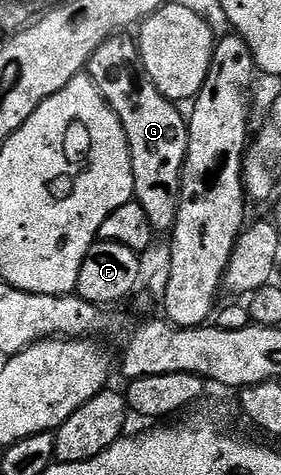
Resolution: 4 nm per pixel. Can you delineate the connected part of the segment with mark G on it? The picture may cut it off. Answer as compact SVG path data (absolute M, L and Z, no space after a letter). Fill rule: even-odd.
M114 35L109 37L99 47L99 51L95 51L95 55L91 55L87 66L87 76L93 81L93 85L103 95L105 102L115 111L115 115L119 115L119 123L123 123L123 131L127 135L127 143L129 144L129 154L131 155L131 171L133 172L133 196L139 203L139 207L143 207L143 212L147 214L147 223L151 223L154 234L165 235L172 234L173 225L177 221L177 212L179 211L179 203L181 202L181 176L183 175L183 163L187 159L187 139L189 138L189 127L187 124L186 114L180 113L178 106L172 101L168 101L155 87L155 83L151 83L151 79L145 73L145 68L141 62L141 52L137 49L136 40L129 35Z

